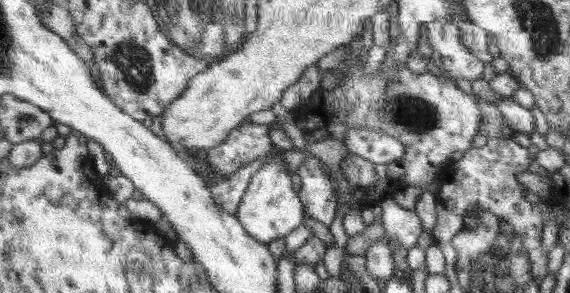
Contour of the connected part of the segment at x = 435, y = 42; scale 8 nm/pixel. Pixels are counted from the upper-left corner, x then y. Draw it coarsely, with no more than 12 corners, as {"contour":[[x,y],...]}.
{"contour":[[452,23],[423,24],[452,80],[483,78],[485,62]]}

